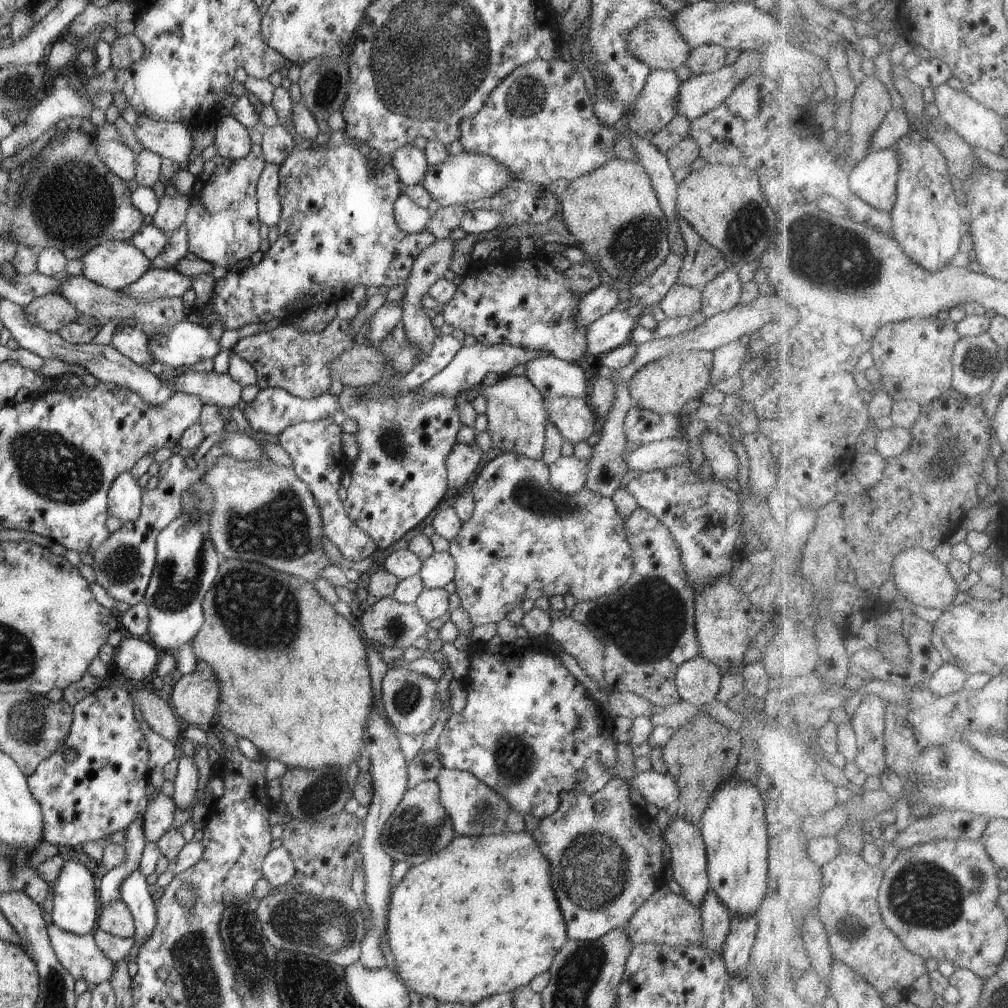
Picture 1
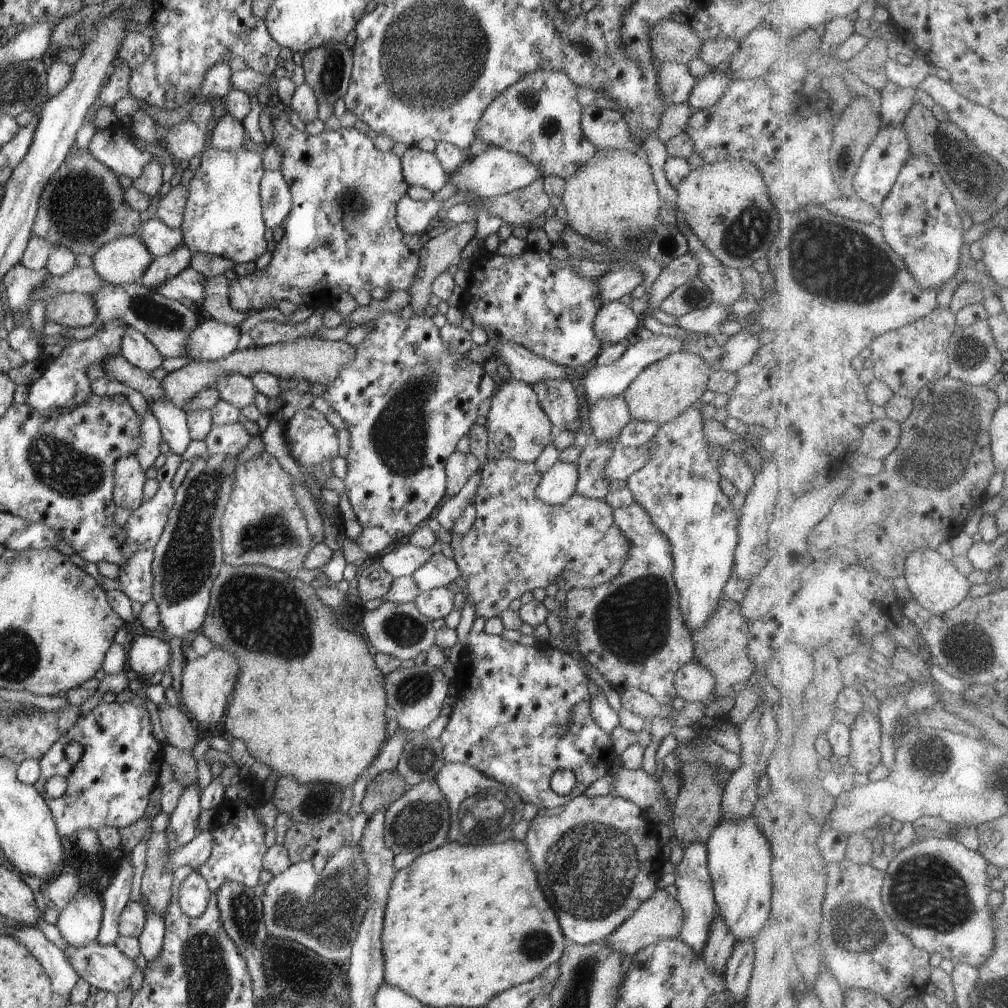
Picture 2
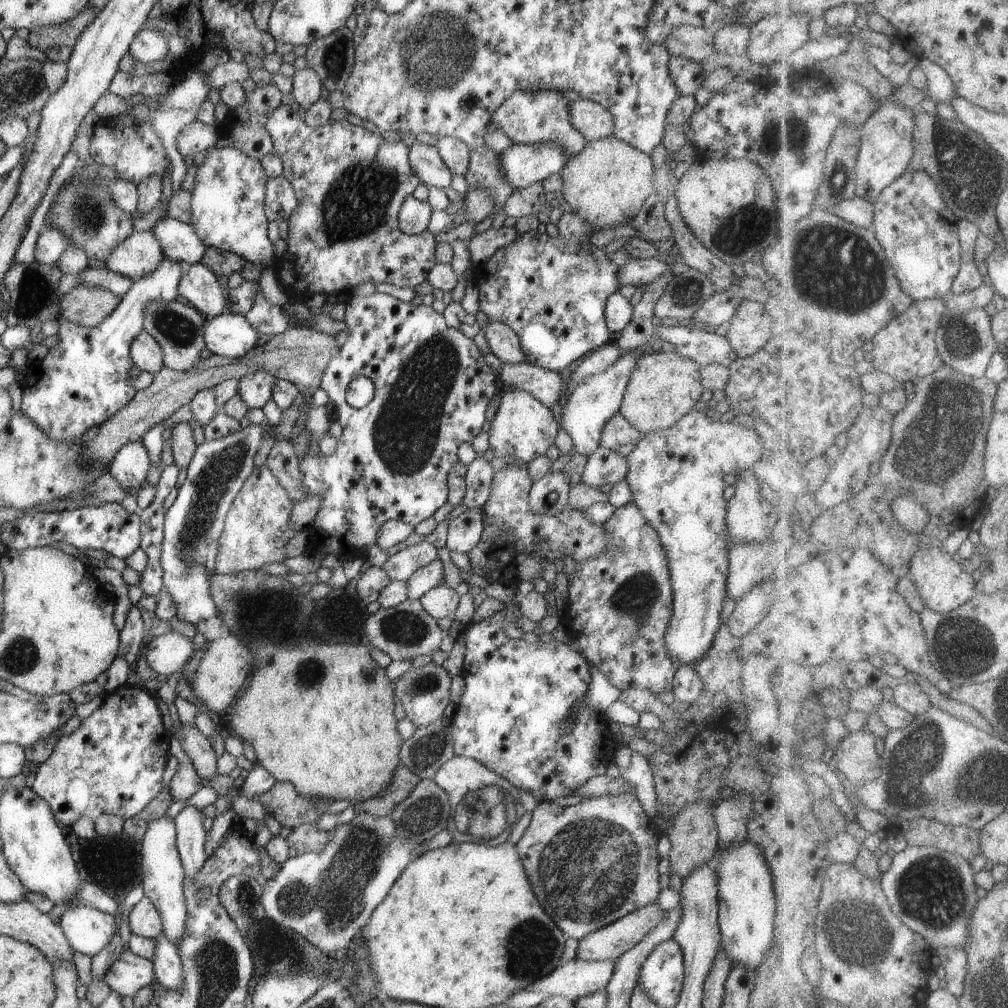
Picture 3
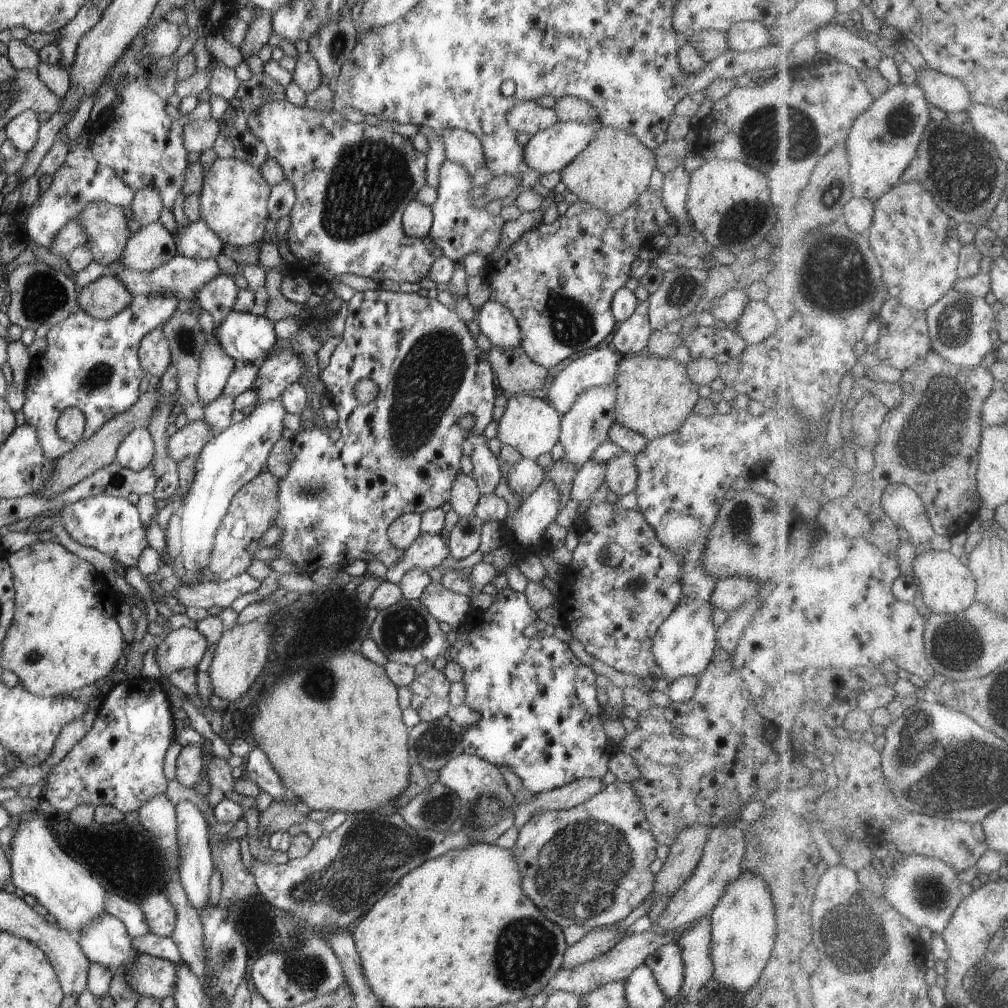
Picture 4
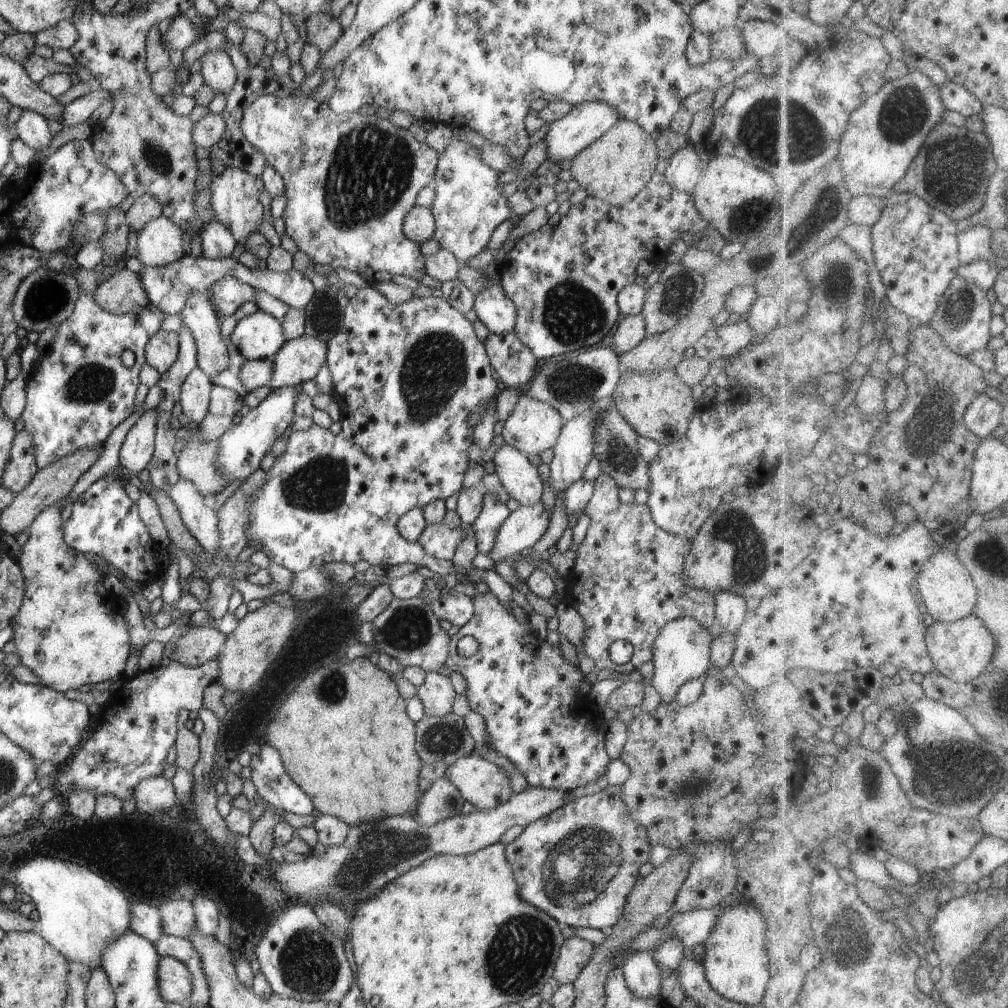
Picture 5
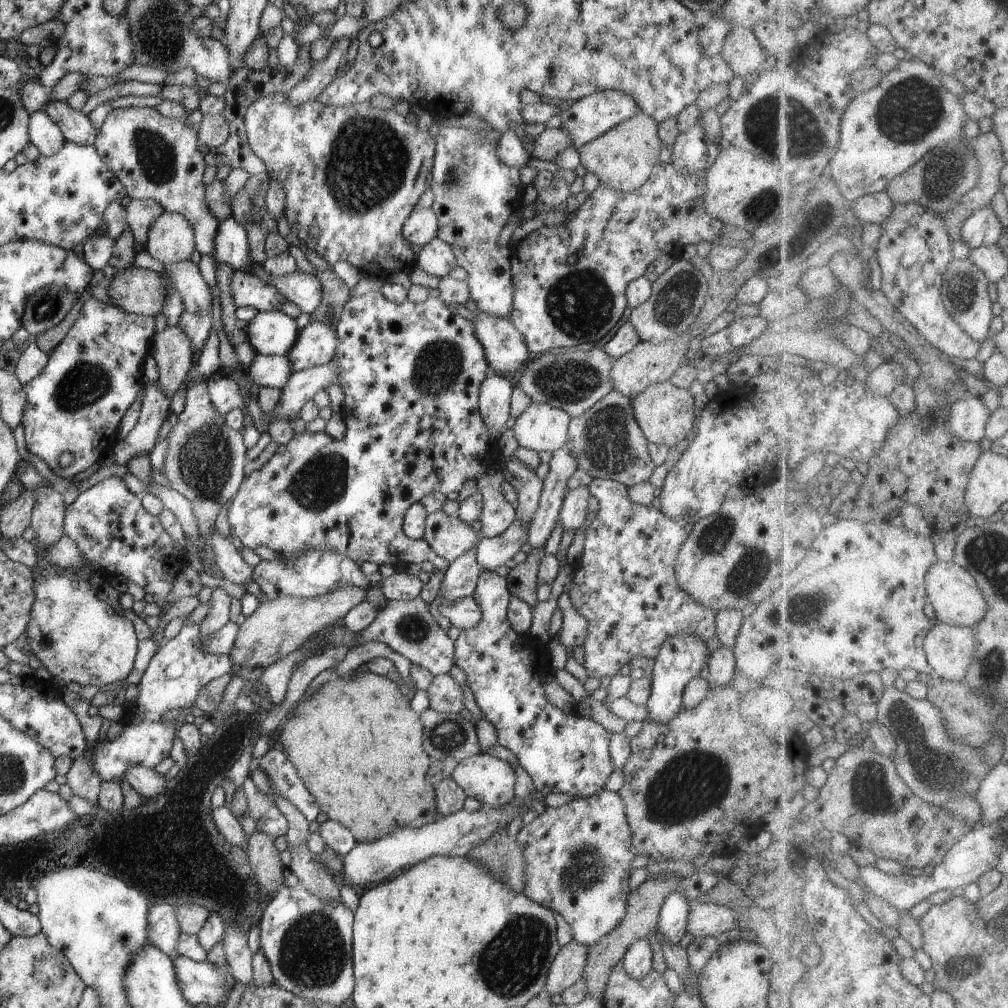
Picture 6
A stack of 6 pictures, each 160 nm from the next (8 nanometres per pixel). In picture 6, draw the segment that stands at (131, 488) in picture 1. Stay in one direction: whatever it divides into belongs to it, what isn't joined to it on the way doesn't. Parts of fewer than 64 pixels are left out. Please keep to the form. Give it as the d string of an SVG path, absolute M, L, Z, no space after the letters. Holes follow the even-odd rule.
M145 382L143 392L138 423L114 446L112 456L118 465L127 466L134 456L149 454L157 444L166 416L172 412L170 396L166 396L157 383Z

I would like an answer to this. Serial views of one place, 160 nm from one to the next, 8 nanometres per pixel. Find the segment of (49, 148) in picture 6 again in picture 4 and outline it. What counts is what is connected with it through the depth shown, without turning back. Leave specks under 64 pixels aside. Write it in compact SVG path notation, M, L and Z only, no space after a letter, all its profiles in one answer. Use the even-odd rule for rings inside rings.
M27 110L15 116L3 129L17 150L26 153L34 146L38 138L40 125L38 114Z

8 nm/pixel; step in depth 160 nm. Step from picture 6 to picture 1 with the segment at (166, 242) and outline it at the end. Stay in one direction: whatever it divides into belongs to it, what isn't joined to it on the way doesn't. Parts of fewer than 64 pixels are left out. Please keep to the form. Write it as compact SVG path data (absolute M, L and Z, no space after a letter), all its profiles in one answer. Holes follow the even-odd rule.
M122 241L101 242L81 260L84 278L113 291L124 290L152 266L143 252Z

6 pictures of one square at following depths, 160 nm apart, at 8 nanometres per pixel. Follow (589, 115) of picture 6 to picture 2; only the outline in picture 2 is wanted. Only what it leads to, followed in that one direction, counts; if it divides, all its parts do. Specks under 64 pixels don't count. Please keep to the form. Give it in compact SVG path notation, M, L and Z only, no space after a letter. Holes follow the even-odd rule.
M490 147L478 156L468 157L468 160L460 164L456 172L447 175L447 183L454 184L457 192L472 193L483 200L524 188L538 177L542 177L541 170L536 168L536 165L532 164L526 157L498 147Z

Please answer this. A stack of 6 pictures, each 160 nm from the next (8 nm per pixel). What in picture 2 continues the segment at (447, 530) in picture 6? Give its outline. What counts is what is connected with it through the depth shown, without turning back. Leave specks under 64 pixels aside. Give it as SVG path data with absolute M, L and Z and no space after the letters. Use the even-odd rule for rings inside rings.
M398 542L391 552L378 560L386 572L399 579L410 576L438 550L438 544L434 544L430 549L423 549L410 543Z

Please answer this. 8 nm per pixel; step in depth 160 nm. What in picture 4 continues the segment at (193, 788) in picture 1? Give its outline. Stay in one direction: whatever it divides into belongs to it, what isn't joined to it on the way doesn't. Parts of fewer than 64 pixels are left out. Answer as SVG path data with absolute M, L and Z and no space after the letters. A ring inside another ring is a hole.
M190 801L179 802L175 806L177 816L177 845L179 848L179 875L188 900L199 910L208 902L210 876L213 870L213 856L209 840L208 826L202 812Z

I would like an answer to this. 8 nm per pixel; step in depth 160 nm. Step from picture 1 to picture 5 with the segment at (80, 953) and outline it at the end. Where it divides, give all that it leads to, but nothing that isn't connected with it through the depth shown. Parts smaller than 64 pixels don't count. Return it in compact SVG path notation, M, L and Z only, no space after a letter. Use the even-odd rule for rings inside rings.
M161 957L159 960L157 979L159 995L162 1000L177 1002L188 1007L193 984L191 974L186 963L172 957Z

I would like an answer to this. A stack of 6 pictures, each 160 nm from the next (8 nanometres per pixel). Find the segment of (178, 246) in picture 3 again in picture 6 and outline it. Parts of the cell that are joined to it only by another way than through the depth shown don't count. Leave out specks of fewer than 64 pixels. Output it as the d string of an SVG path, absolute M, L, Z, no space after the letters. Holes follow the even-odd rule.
M233 217L220 221L216 240L214 258L221 264L232 266L234 271L250 273L252 266L258 266L258 262L250 252L248 236L244 225L239 224Z

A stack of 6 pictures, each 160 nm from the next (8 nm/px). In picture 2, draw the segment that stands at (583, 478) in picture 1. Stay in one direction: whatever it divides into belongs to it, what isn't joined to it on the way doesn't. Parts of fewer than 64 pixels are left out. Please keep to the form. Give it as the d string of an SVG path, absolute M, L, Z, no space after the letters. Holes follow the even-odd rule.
M558 460L543 472L536 489L537 497L552 506L565 503L575 494L578 479L576 464Z

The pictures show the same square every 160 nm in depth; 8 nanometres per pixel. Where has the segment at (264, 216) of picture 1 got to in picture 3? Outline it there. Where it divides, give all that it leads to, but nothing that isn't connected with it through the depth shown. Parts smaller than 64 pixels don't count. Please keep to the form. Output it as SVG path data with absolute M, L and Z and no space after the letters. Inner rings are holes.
M270 177L265 184L265 215L269 222L289 220L297 205L297 198L288 179Z

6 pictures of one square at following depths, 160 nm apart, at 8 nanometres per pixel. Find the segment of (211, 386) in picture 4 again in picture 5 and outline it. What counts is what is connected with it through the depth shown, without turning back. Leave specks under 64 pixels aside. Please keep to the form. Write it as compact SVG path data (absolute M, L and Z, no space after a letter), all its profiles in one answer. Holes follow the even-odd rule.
M207 292L192 293L185 302L181 313L183 324L190 329L196 343L198 368L204 371L206 376L210 378L215 377L228 366L230 357L228 342L222 339L220 335L220 322L216 310L214 310L212 300L208 298Z

